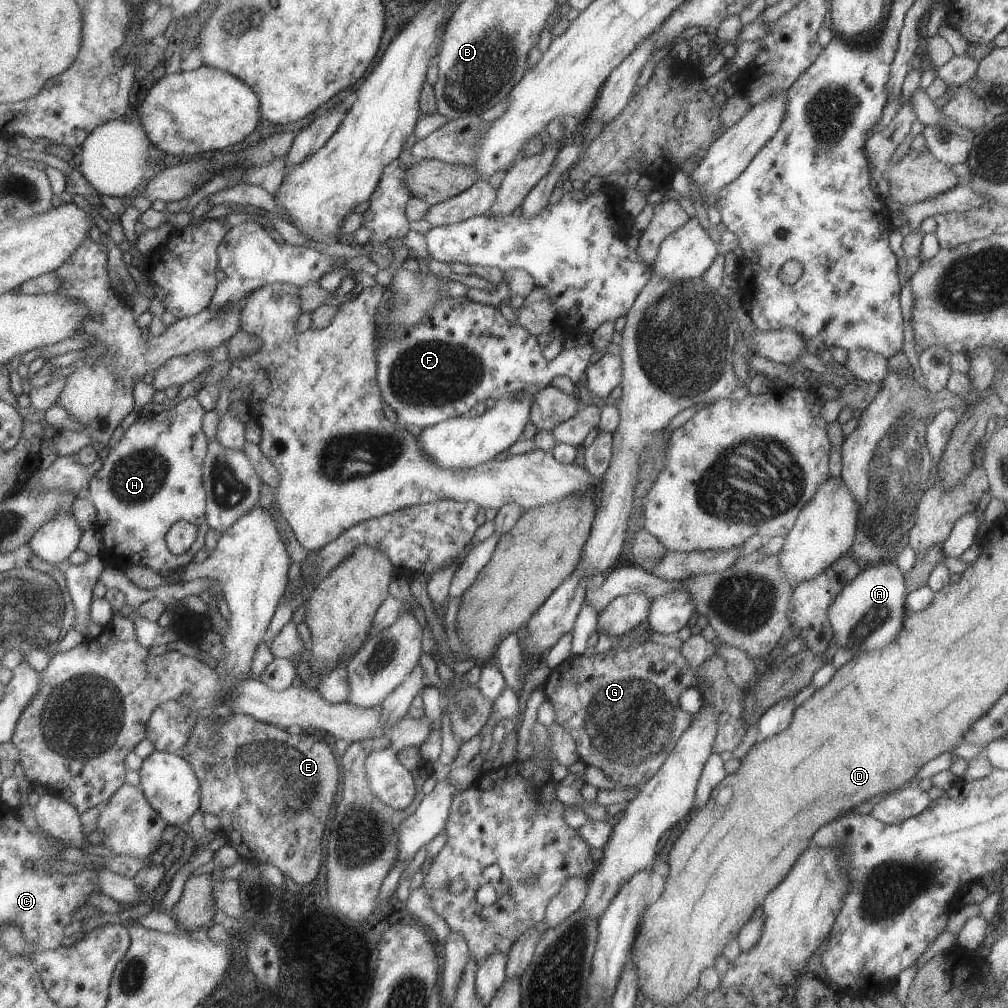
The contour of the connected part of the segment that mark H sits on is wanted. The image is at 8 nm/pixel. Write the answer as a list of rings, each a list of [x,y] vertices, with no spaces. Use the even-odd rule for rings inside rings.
[[[188,397],[175,403],[174,408],[151,414],[149,418],[139,418],[125,430],[119,444],[107,450],[102,458],[102,466],[89,480],[86,494],[95,508],[97,518],[95,530],[100,533],[103,547],[111,554],[123,556],[128,565],[147,566],[159,574],[173,573],[191,562],[198,551],[204,549],[203,538],[208,529],[205,520],[206,494],[202,485],[203,460],[207,450],[207,439],[201,430],[204,410],[197,398]],[[183,521],[197,528],[193,544],[181,554],[173,554],[166,545],[165,533],[173,522]]]

